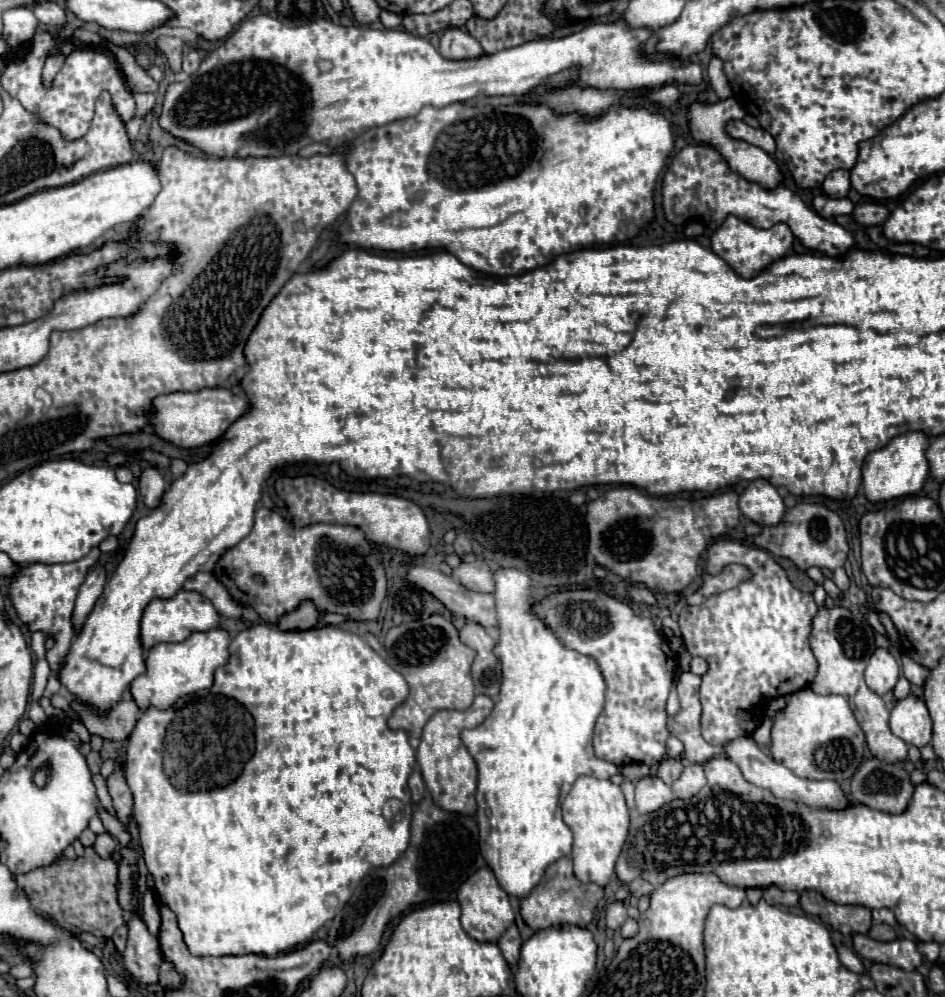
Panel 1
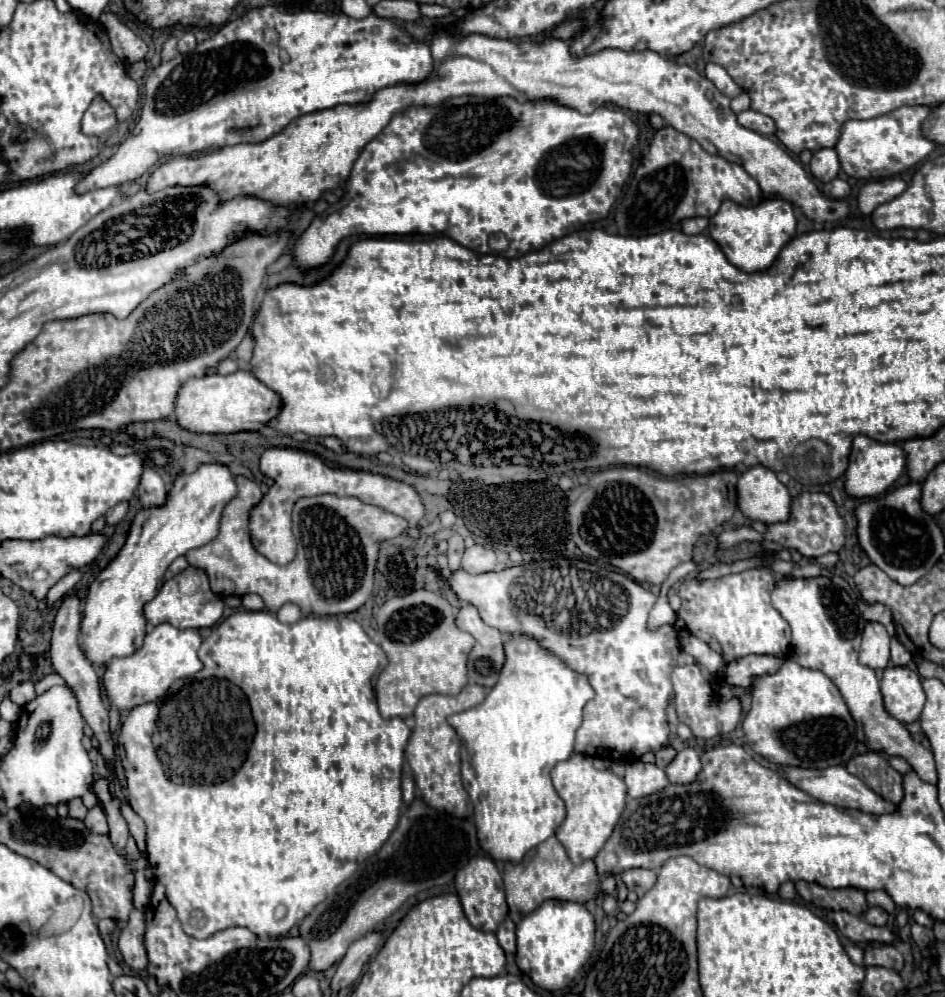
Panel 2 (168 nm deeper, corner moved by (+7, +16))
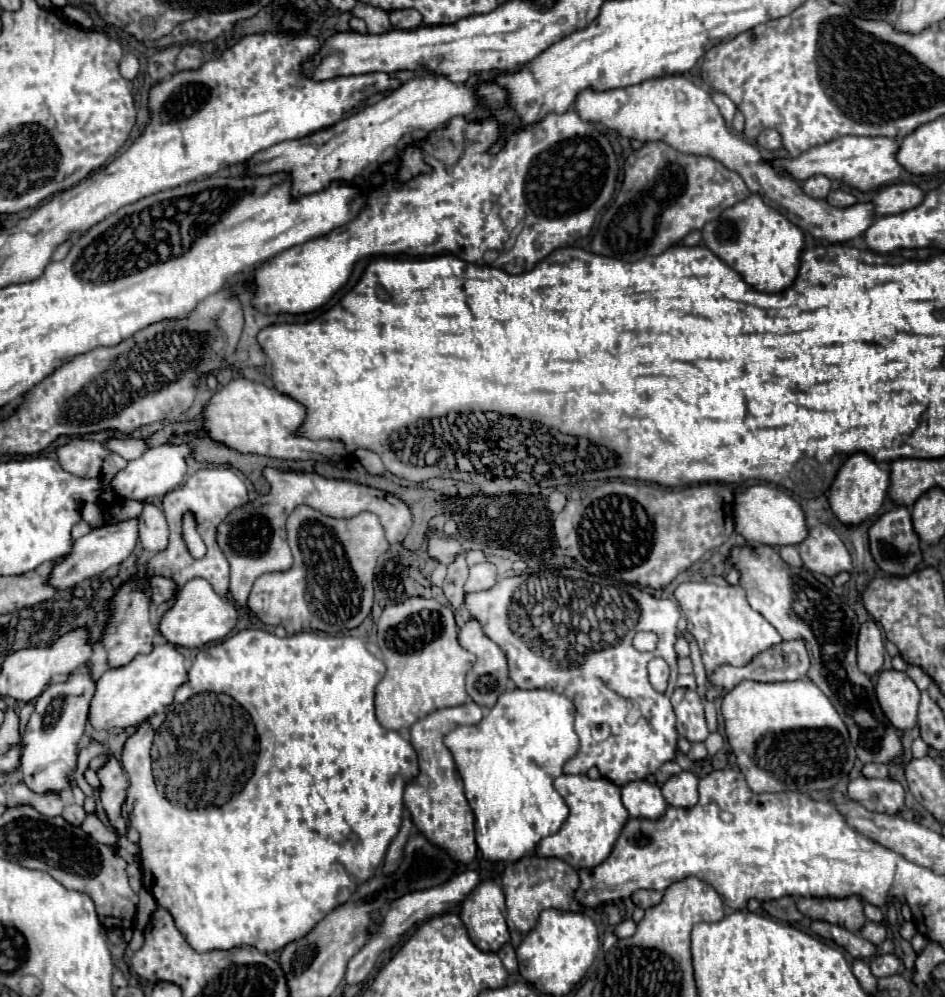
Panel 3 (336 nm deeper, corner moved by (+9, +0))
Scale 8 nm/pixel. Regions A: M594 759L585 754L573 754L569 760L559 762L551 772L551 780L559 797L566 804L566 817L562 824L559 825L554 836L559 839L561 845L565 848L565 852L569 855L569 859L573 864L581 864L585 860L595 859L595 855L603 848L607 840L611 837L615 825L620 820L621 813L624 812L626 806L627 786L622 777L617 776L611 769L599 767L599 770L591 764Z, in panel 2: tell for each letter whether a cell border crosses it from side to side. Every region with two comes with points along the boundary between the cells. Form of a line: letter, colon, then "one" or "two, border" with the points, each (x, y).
A: one

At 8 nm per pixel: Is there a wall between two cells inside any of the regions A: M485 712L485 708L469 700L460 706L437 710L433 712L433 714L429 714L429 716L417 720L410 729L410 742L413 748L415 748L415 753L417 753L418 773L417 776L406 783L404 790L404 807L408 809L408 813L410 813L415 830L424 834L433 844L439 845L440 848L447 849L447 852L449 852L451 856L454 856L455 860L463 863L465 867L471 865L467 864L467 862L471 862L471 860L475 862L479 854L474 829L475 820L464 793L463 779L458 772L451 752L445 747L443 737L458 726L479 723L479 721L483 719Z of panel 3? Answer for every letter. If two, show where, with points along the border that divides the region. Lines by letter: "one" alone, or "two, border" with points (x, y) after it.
A: one

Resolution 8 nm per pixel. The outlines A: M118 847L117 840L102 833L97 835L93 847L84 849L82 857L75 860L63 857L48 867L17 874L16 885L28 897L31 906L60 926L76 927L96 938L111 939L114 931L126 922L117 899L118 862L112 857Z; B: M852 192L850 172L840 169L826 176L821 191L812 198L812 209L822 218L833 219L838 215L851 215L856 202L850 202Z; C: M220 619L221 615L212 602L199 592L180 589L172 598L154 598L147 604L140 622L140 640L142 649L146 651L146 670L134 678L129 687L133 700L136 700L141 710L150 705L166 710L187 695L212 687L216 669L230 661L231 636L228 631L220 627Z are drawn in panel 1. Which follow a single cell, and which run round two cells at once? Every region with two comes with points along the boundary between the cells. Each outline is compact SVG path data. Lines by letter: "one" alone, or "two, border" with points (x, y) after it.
A: two, border (93, 846), (95, 852), (101, 857), (112, 858)
B: two, border (821, 191), (835, 198), (849, 197)
C: two, border (219, 625), (206, 631), (194, 630), (177, 642), (156, 643), (146, 652)

